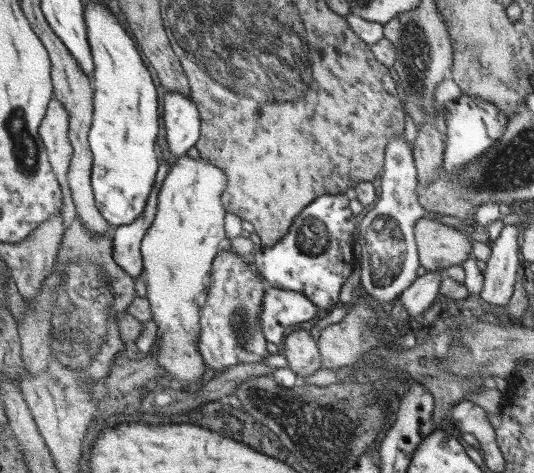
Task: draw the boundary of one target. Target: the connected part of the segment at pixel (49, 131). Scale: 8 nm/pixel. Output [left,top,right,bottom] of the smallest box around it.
[40,98,76,230]

